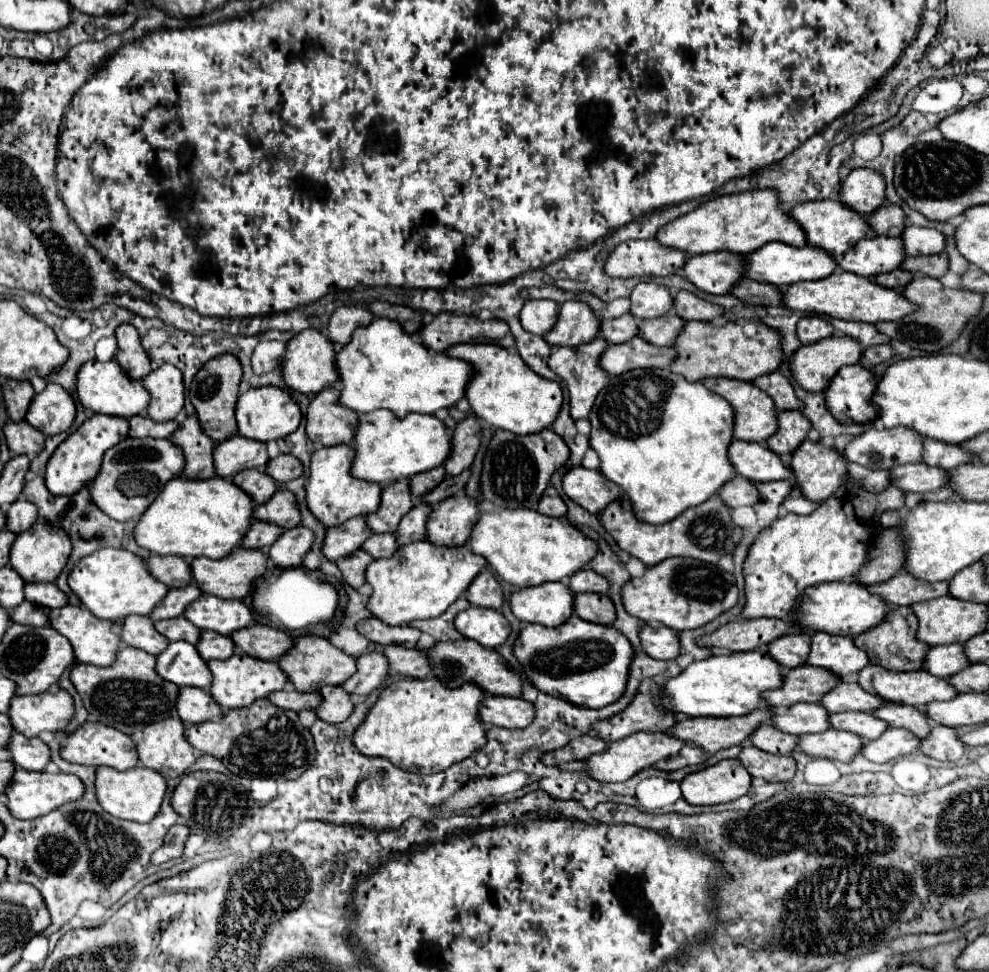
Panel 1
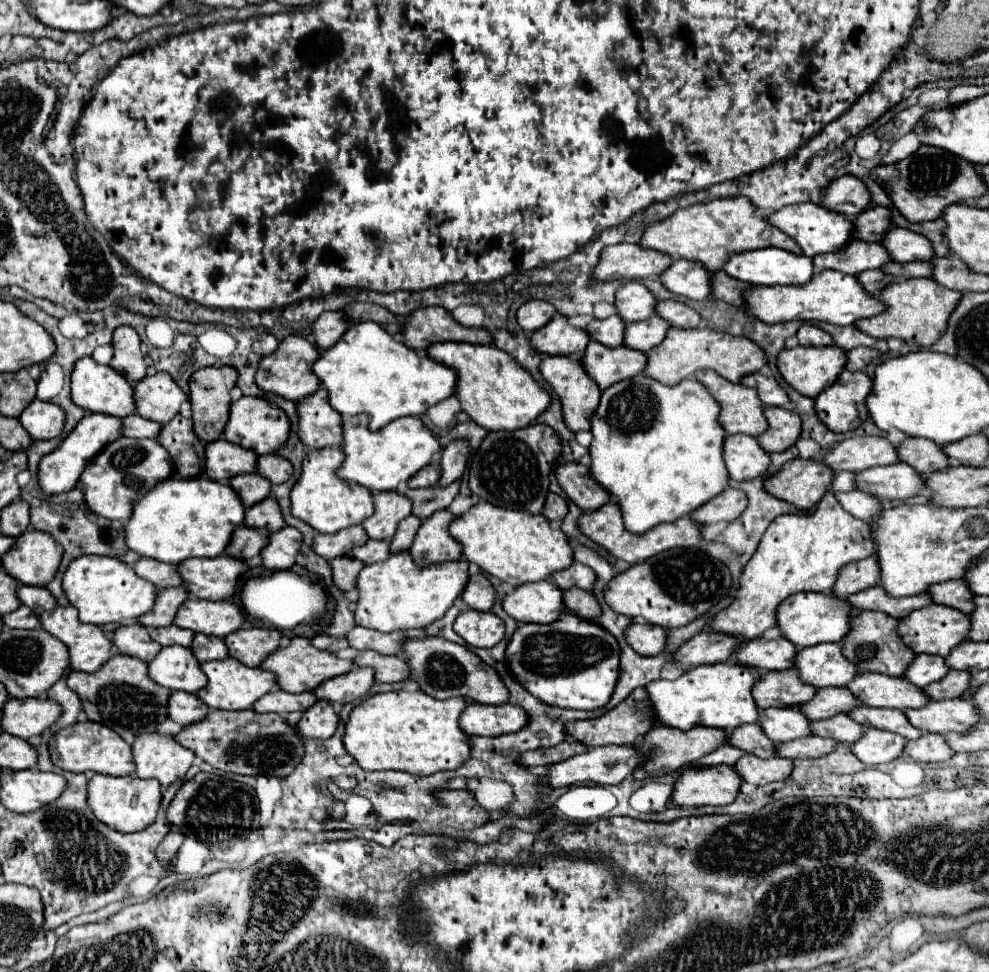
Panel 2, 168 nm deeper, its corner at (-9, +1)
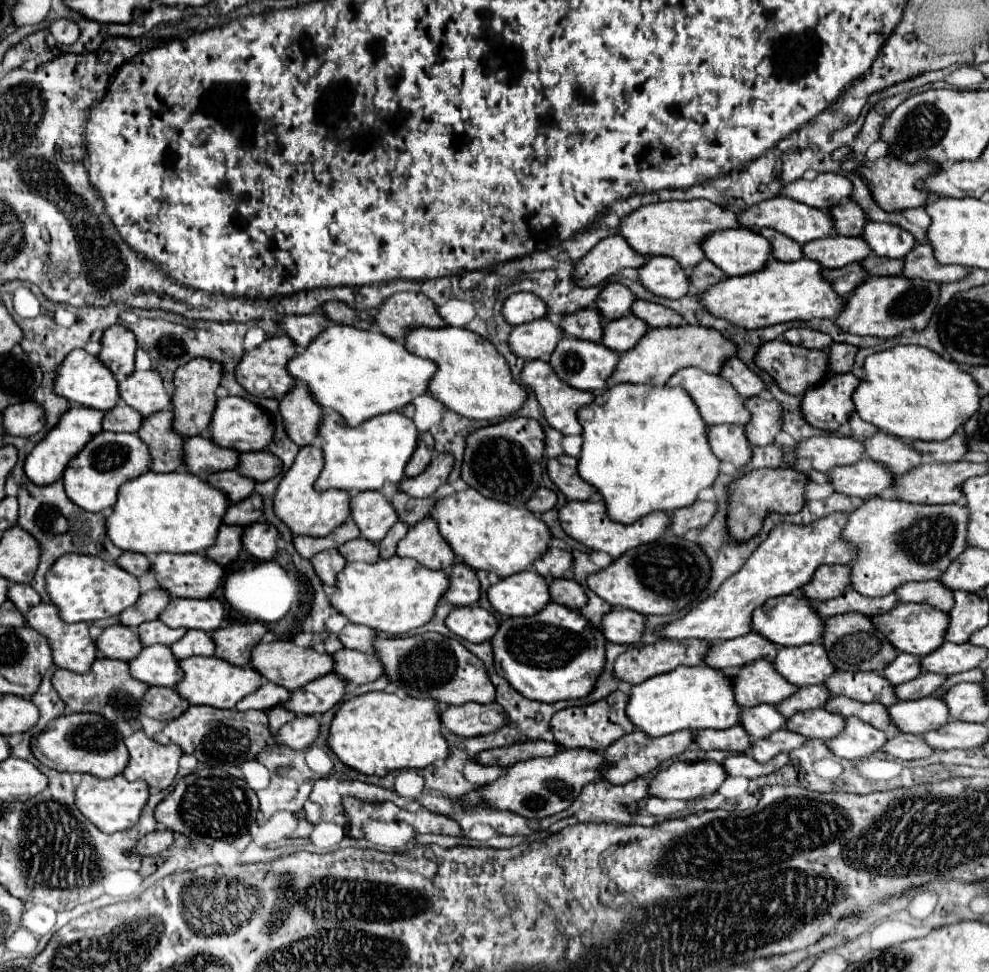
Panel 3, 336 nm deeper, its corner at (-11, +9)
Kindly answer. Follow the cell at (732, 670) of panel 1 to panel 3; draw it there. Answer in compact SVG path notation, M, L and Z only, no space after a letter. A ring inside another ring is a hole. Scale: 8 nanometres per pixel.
M705 663L697 667L677 667L675 671L655 675L635 685L629 695L627 717L649 737L661 737L681 729L699 731L735 727L741 721L743 707L737 703L733 689L735 683L731 675L707 667Z

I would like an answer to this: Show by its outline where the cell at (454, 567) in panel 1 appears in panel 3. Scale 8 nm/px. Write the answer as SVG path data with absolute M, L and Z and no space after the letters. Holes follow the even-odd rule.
M393 555L375 563L347 563L337 575L337 591L331 597L331 605L351 623L361 623L387 635L403 635L423 627L435 615L447 587L449 575L445 571L433 571L415 563L415 559Z

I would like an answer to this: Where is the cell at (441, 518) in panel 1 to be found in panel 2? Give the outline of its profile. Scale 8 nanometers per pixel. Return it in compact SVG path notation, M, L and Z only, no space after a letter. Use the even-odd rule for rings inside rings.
M437 511L421 523L413 545L409 547L409 555L417 567L431 567L437 563L461 559L461 547L447 531L453 519L455 515L449 511Z

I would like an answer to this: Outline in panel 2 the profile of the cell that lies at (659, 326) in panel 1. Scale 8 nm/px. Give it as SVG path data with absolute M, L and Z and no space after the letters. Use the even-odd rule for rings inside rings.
M653 315L645 321L637 321L625 327L625 347L633 347L635 351L649 351L651 347L657 347L657 343L663 341L665 331L671 325L667 321L661 321L661 317Z

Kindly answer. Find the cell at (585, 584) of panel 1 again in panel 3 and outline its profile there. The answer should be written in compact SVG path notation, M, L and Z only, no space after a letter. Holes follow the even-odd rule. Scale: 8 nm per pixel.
M549 547L547 555L543 559L539 559L533 567L537 569L539 575L543 575L547 581L551 581L551 579L559 579L559 577L569 577L571 569L573 569L573 561L575 559L569 551Z

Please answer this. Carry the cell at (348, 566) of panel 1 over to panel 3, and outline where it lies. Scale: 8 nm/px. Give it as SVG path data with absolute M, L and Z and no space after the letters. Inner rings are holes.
M321 551L319 555L315 555L311 559L319 579L329 585L335 587L337 585L337 573L343 571L343 567L347 565L347 561L343 559L343 555L339 551Z

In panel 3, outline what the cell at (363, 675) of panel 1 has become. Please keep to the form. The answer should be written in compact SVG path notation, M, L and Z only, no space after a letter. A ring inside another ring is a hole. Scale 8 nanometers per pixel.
M327 673L319 679L313 679L305 687L295 689L285 707L303 715L325 713L333 705L343 701L345 689L347 689L347 681L341 675Z

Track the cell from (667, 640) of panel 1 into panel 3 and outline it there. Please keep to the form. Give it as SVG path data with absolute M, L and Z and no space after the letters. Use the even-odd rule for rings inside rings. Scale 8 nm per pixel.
M625 609L625 611L611 611L603 617L601 631L611 643L625 643L635 645L641 641L645 629L645 615L639 615L637 611Z

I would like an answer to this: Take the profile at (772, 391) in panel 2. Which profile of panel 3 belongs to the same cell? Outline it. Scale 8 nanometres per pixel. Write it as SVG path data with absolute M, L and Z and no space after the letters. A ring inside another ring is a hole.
M739 357L729 359L723 365L721 375L725 375L725 379L731 381L735 385L735 389L739 391L739 395L743 395L745 399L755 397L767 389L767 383L755 371L751 371Z

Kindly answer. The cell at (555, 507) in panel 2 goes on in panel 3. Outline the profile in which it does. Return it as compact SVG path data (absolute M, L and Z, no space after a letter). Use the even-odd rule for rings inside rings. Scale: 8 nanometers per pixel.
M539 487L539 491L535 491L535 495L527 501L527 507L535 513L535 515L543 515L547 511L551 511L557 503L557 495L547 489L547 487Z

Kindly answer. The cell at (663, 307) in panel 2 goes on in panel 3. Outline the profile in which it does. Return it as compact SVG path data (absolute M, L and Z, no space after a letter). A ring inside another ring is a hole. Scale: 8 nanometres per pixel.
M637 299L633 303L633 313L637 317L643 317L643 321L647 321L649 327L667 327L667 325L677 327L677 325L683 325L683 321L685 321L677 311L673 311L661 303L641 301L641 299Z

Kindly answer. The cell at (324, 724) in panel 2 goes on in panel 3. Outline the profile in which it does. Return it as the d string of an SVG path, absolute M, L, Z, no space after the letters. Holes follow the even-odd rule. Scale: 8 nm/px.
M297 715L293 719L293 725L289 721L281 727L275 741L293 749L305 749L317 739L319 729L321 729L321 723L315 715Z

